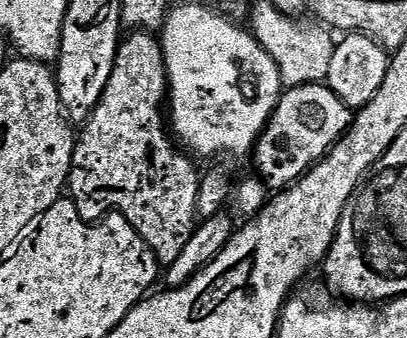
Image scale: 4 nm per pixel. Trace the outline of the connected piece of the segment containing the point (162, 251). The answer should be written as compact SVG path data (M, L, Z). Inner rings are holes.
M145 29L126 34L117 48L115 69L111 69L111 81L107 81L107 89L103 89L99 105L95 105L91 117L76 136L73 164L67 184L68 194L79 209L79 217L87 221L100 221L110 213L127 217L129 224L157 256L158 264L165 269L179 258L179 253L183 253L187 241L191 241L199 226L199 172L197 173L197 167L192 163L194 160L174 142L167 130L165 110L168 93L169 74L165 68L165 54L160 38Z

